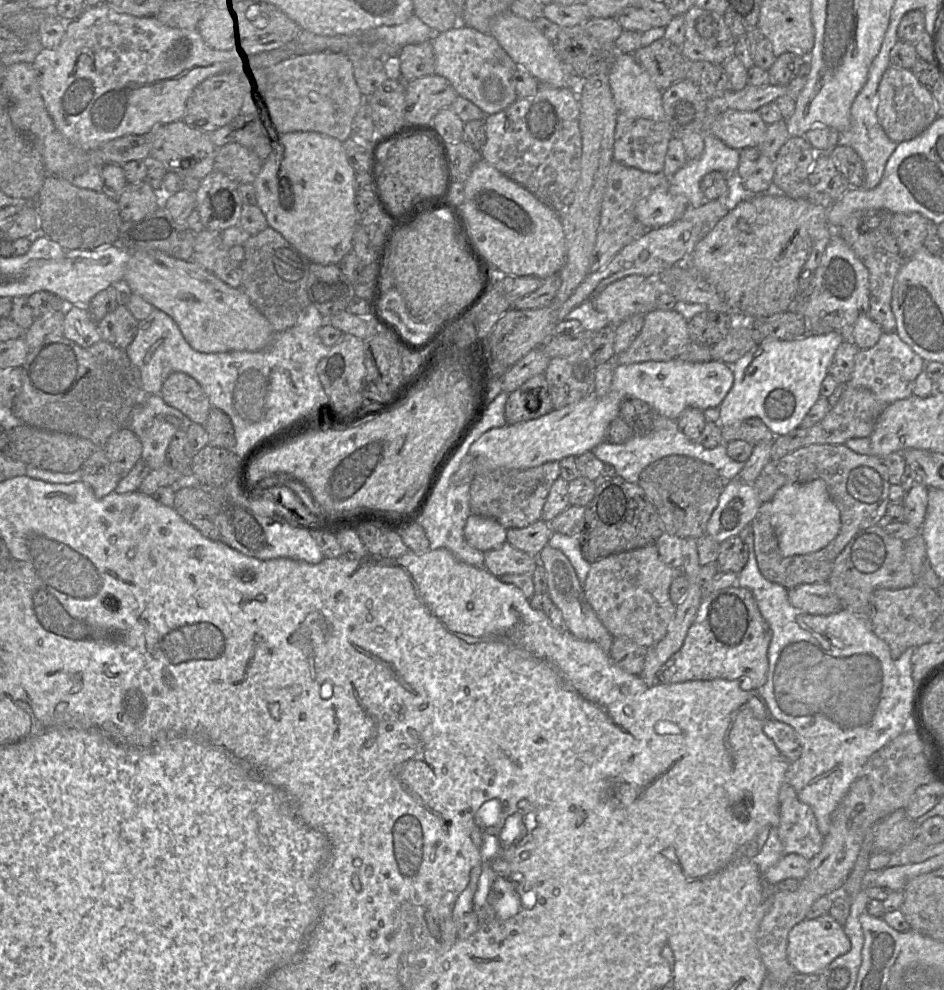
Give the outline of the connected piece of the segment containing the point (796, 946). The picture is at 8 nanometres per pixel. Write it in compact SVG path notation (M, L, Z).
M830 914L815 919L804 919L796 924L788 935L787 957L791 965L800 974L824 972L836 958L846 954L851 949L844 926L839 924Z

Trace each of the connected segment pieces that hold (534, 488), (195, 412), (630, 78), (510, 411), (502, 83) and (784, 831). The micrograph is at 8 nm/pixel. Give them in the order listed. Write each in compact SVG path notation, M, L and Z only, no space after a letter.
M558 461L528 469L496 469L473 477L469 508L473 515L497 521L505 529L524 528L541 520L542 509L554 481L560 476Z
M184 372L171 373L164 381L160 394L168 405L181 411L193 423L205 424L212 409L209 398L201 385Z
M619 53L609 74L609 86L620 114L666 122L663 91L637 63L633 54Z
M537 374L508 395L505 417L508 424L537 419L554 409L545 374Z
M459 24L432 40L435 74L452 84L458 96L478 106L485 115L496 114L514 103L518 96L514 88L514 73L519 67L491 33L482 33Z
M789 783L779 792L779 814L778 836L785 854L813 859L821 851L824 837L811 807L800 801Z

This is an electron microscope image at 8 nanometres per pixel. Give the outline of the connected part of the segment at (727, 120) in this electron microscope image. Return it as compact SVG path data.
M728 109L716 118L709 133L727 146L742 150L749 147L758 147L767 128L768 125L757 111Z

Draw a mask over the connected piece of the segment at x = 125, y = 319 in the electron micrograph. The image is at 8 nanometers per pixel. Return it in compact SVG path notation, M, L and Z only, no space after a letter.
M122 304L98 322L98 329L102 340L118 348L126 349L137 334L138 324L139 321L129 308Z

